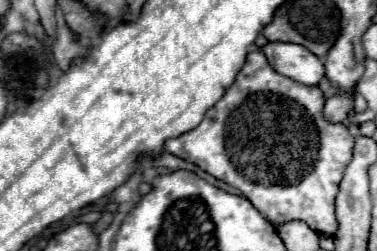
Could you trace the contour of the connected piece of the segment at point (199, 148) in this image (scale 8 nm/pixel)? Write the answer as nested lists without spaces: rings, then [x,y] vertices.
[[[254,49],[248,53],[234,85],[214,107],[206,111],[202,123],[196,129],[168,141],[166,151],[198,165],[208,175],[238,189],[270,223],[280,225],[284,221],[300,219],[318,233],[334,235],[334,199],[344,169],[352,161],[354,137],[342,123],[328,125],[328,121],[322,117],[322,107],[324,97],[318,87],[300,85],[276,73],[266,55],[260,49]]]

